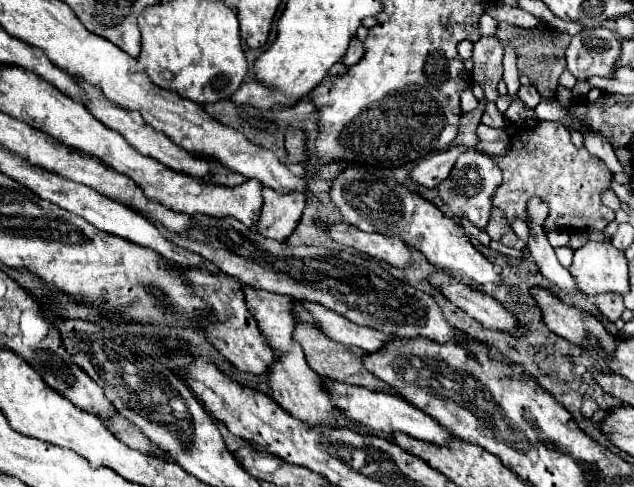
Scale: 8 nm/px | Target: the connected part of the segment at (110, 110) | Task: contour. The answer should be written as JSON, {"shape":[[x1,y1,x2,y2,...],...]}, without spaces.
{"shape":[[76,78,76,82,78,82,78,86,84,90,84,94,86,94,86,98,84,98,86,102,82,102,82,104,86,106,86,110,88,110,94,118,98,118,104,126,108,126,108,128,120,132,120,134,126,138,126,142,128,142,130,146,134,146,140,154,150,156,150,158,156,158,158,162,166,164,168,168,172,168,172,170,176,170,176,172,184,172,184,174,190,174,190,176,194,176,194,178,204,178,204,180,210,178,210,166,208,166,208,162,204,162,204,160,200,160,200,158,196,158,196,156,192,156,190,152,186,152,184,148,180,148,178,144,174,144,170,138,166,138,164,134,156,132,152,126,148,126,148,124,142,120,142,116,140,116,138,112,124,110,122,106,116,106,114,102,110,102,110,100,102,94,102,90,98,90,98,86,92,86,92,84,88,84,88,82,82,82,80,78]]}

